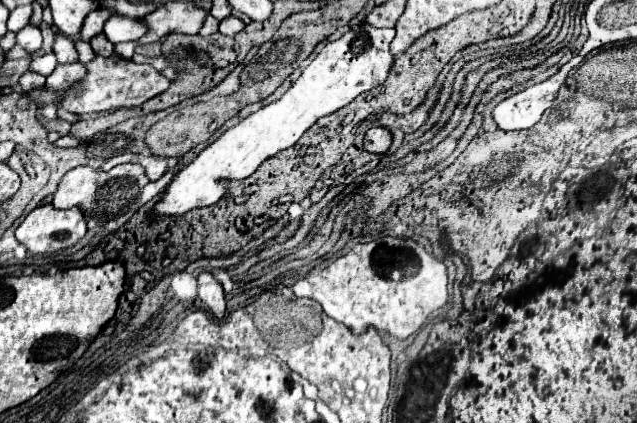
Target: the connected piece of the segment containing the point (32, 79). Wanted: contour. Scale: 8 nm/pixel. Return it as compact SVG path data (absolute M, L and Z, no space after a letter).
M26 71L26 73L20 77L20 87L22 87L24 93L30 93L30 91L34 91L34 89L44 87L44 81L46 81L44 75L38 75L38 73L32 73L32 71Z

